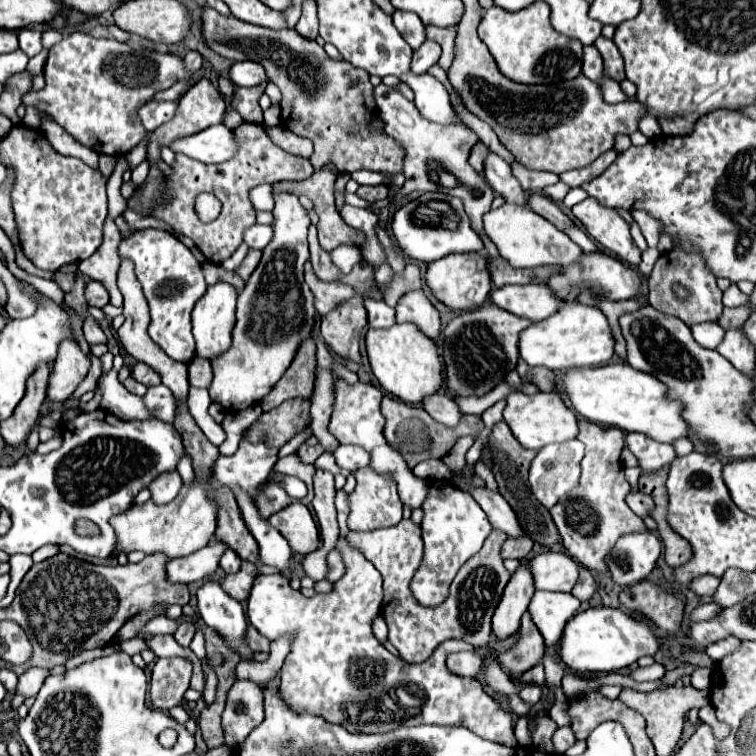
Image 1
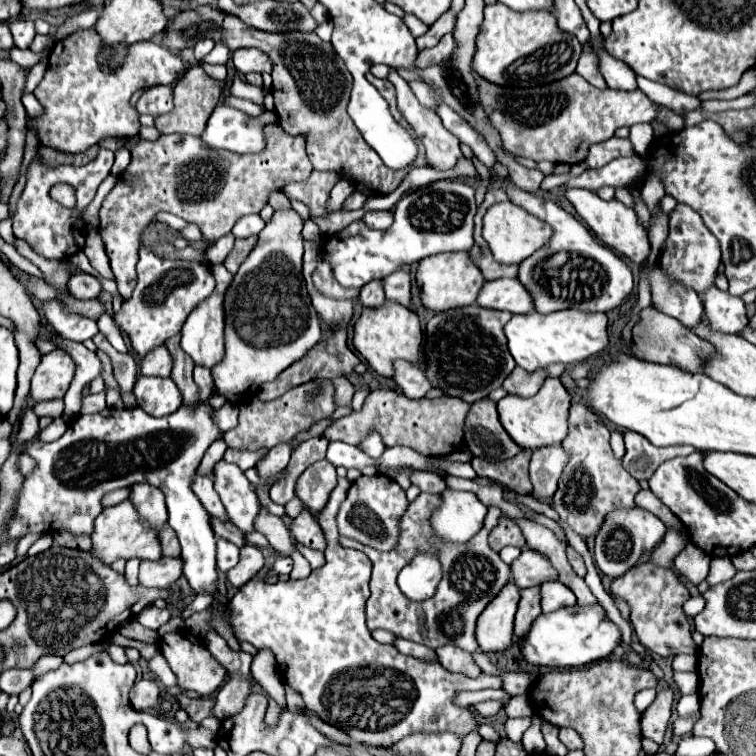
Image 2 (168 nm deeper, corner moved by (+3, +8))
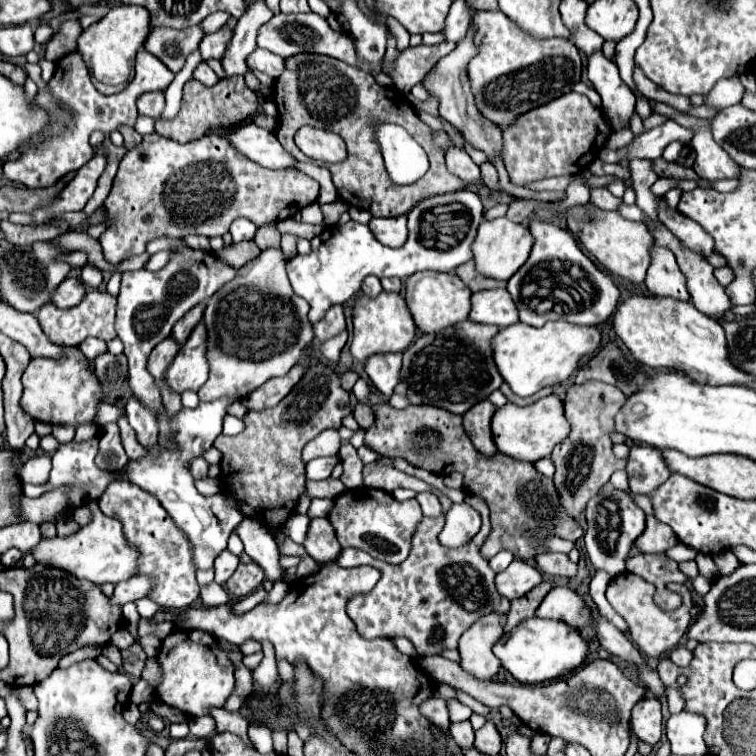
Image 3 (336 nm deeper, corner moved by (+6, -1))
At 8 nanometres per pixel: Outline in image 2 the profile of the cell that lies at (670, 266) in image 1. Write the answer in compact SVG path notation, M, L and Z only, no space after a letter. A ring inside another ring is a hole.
M678 203L670 213L670 235L668 235L666 249L662 253L660 263L662 263L662 269L672 279L680 279L680 283L696 289L698 295L702 295L704 289L708 289L708 285L714 283L716 269L720 265L720 243L716 237L712 237L702 217L684 203Z

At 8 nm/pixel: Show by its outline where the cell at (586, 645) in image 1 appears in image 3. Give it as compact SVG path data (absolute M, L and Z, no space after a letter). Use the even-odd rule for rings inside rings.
M533 616L521 622L517 628L513 628L503 640L497 642L493 650L495 656L501 660L503 668L507 668L515 680L523 684L539 684L567 676L569 672L579 668L589 656L589 646L589 638L573 630L573 626Z

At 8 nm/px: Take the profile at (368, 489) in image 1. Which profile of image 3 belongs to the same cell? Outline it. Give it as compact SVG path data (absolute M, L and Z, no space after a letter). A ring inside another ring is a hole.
M363 486L347 490L335 498L329 522L335 528L341 548L359 548L377 560L383 560L387 564L399 564L407 558L411 550L411 534L415 532L415 526L421 518L423 512L417 500L399 502L389 492Z

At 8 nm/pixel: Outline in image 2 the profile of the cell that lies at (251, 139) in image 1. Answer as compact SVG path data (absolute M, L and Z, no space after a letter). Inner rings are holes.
M266 125L268 149L264 153L240 155L226 149L210 149L200 137L160 135L156 141L140 139L132 147L132 161L118 177L114 189L100 207L100 235L114 271L118 293L128 299L136 283L136 263L140 233L160 211L174 213L194 223L204 233L204 245L216 243L234 223L248 213L260 213L272 191L280 191L288 181L306 181L312 163L304 151L306 139L292 137L280 125Z

